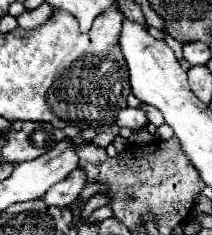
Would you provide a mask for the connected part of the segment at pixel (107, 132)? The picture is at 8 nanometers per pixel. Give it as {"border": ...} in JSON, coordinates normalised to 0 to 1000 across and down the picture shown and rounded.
{"border":[[[533,532],[533,540],[505,540],[505,549],[486,549],[476,566],[458,566],[458,583],[439,591],[439,609],[448,617],[467,617],[467,626],[505,626],[533,591],[542,591],[542,574],[561,566],[561,540],[552,532]]]}

